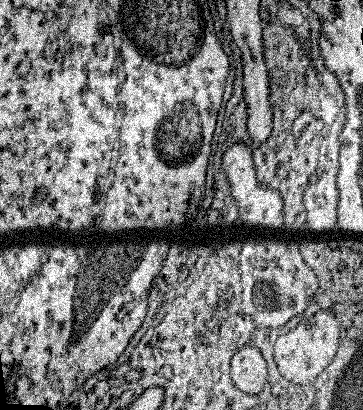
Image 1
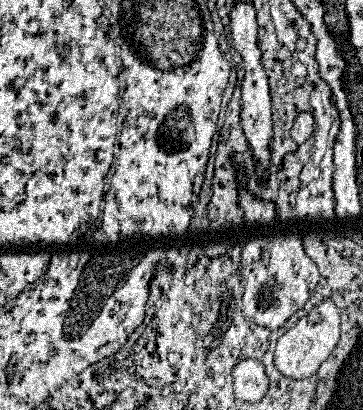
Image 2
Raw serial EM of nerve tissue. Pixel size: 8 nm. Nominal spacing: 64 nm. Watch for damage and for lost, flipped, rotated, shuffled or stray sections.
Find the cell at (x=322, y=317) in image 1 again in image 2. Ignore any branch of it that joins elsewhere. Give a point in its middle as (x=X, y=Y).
(x=299, y=352)

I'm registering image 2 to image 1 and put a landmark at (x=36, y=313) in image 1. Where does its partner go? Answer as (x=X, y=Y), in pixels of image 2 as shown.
(x=37, y=307)

